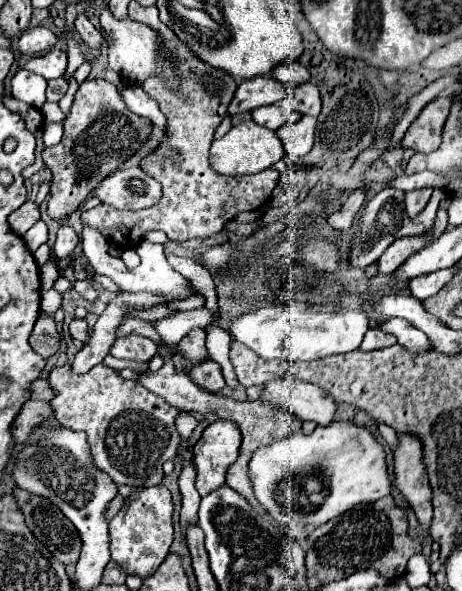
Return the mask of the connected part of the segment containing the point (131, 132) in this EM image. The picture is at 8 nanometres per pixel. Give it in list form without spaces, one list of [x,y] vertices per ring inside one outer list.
[[[86,79],[76,91],[70,113],[64,121],[64,137],[56,147],[42,153],[44,163],[52,171],[52,189],[48,215],[64,221],[80,209],[86,197],[100,185],[100,179],[124,165],[152,135],[152,121],[128,111],[118,89],[104,79]]]

